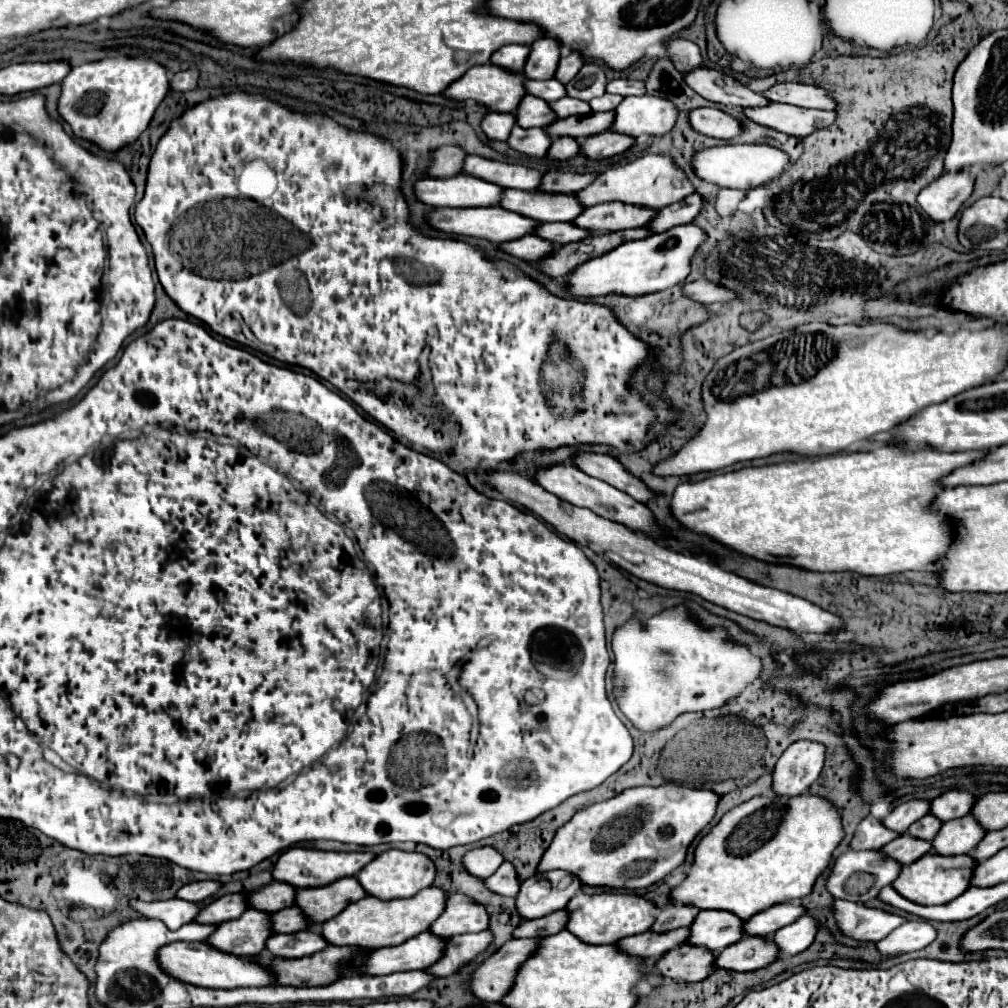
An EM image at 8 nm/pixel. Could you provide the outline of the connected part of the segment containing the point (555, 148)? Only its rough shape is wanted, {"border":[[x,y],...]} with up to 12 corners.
{"border":[[560,136],[552,142],[548,156],[566,160],[580,152],[578,140]]}

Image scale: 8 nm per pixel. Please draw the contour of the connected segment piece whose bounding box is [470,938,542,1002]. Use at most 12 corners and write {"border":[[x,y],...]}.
{"border":[[512,938],[474,972],[472,992],[498,1002],[542,938]]}

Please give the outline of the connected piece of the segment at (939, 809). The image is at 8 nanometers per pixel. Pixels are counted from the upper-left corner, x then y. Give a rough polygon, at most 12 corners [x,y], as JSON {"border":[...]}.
{"border":[[948,790],[932,800],[930,814],[948,822],[970,814],[976,796]]}

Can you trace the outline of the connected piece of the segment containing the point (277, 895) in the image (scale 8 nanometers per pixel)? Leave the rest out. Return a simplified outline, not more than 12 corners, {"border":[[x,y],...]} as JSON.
{"border":[[270,882],[250,892],[250,908],[278,912],[296,904],[296,888]]}

